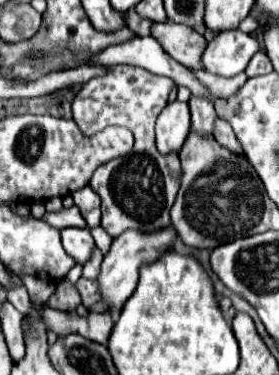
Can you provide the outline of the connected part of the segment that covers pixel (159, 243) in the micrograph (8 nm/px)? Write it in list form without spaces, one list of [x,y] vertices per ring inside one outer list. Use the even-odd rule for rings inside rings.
[[[165,227],[163,231],[155,231],[155,235],[139,235],[139,231],[123,231],[123,235],[115,237],[109,253],[105,255],[105,259],[101,263],[101,273],[97,279],[103,301],[109,303],[111,307],[121,307],[133,295],[133,291],[137,287],[139,269],[143,265],[155,261],[157,257],[161,257],[161,253],[169,251],[173,247],[175,239],[177,239],[177,233],[173,231],[173,227]]]

